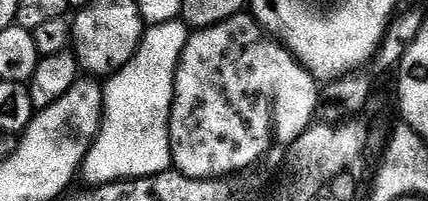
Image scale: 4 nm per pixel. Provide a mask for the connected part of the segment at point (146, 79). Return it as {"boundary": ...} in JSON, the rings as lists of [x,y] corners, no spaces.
{"boundary":[[[178,18],[171,22],[163,22],[162,24],[154,24],[146,27],[145,36],[141,40],[141,45],[136,54],[131,58],[131,62],[127,62],[127,66],[123,66],[123,70],[119,70],[113,76],[108,77],[104,81],[103,91],[105,93],[105,110],[103,113],[103,123],[100,132],[97,133],[97,139],[89,148],[89,152],[85,155],[85,163],[83,165],[83,176],[90,181],[90,185],[113,184],[117,180],[135,180],[139,176],[154,176],[160,172],[170,171],[173,163],[173,155],[171,154],[171,142],[169,141],[169,115],[171,114],[171,106],[173,105],[173,79],[177,73],[177,63],[183,54],[185,44],[191,35],[191,29],[184,20]]]}

